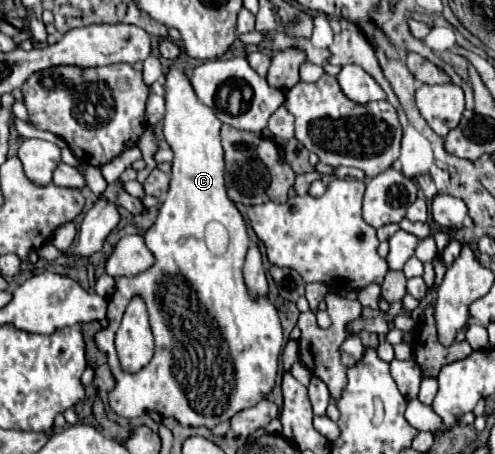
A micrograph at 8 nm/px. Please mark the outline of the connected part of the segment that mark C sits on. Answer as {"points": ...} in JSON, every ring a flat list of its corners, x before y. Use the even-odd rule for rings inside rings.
{"points":[[170,66,170,70,166,72,166,80,164,80,164,98,166,98,166,116,164,116,164,138,166,142,170,144,172,152,174,152,174,160,172,160,172,180,170,180,170,190,166,194,166,200,162,202,160,210,158,210,158,218,154,222,154,226,146,232,146,246,154,252,156,256,156,262,154,266,144,272,144,274,138,274,138,276,132,276,132,278,116,278,116,290,114,294,108,296,108,330,106,332,98,332,96,334,96,346,100,352,106,354,108,358,108,366,112,370,112,376,116,380,116,386,108,392,108,406,122,418,128,418,128,420,134,420,134,418,140,418,144,414,150,414,150,412,158,412,162,416,170,416,170,418,176,418,180,422,180,426,206,426,206,428,214,428,216,424,228,420,228,416,234,416,238,412,242,412,244,408,250,408,250,406,256,406,260,400,268,400,272,390,274,390,274,384,276,384,276,372,278,372,278,356,280,356,280,350,284,346,284,338,282,338,282,328,280,328,280,318,278,318,278,312,274,308,274,304,268,300,268,298,260,298,260,300,252,300,248,296,248,290,246,290,246,284,244,284,244,278,242,278,242,264,244,264,244,256,248,252,248,244,250,244,250,238,248,238,248,230,246,230,246,224,244,224,244,218,242,214,238,212,238,208,230,202,228,194,226,194,226,186,224,186,224,152,222,152,222,144,220,144,220,128,222,128,222,122,216,118,216,114,204,106,188,76],[210,222,220,222,222,226,226,226,228,230,228,246,226,246,226,252,216,256,208,250,206,242,204,242,204,228,210,224],[134,294,140,294,148,306,148,314,150,314,150,328,152,328,152,334,154,334,154,342,156,342,156,352,150,360,148,366,144,366,144,370,140,370,138,374,134,376,120,376,120,366,118,366,118,358,116,358,116,348,114,348,114,336,116,336,116,330,120,326,120,320,124,316,124,310,130,302,130,298]]}

